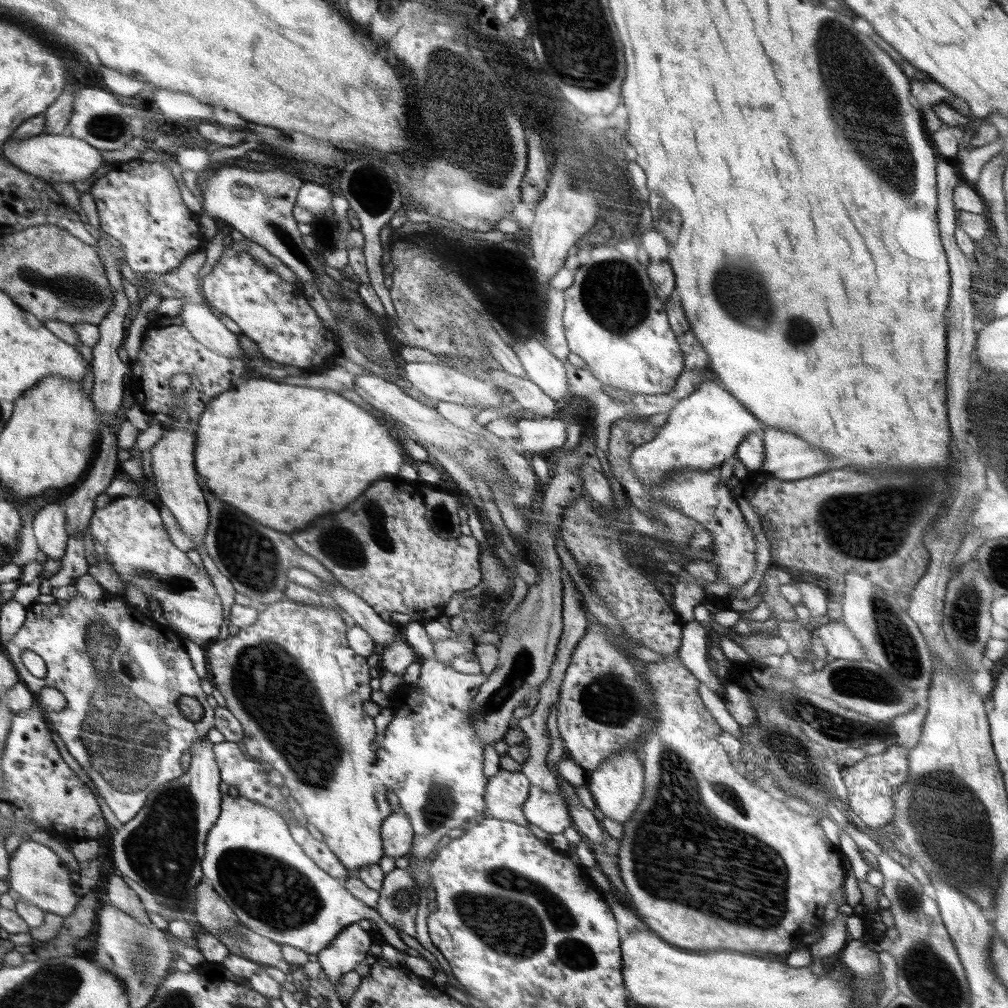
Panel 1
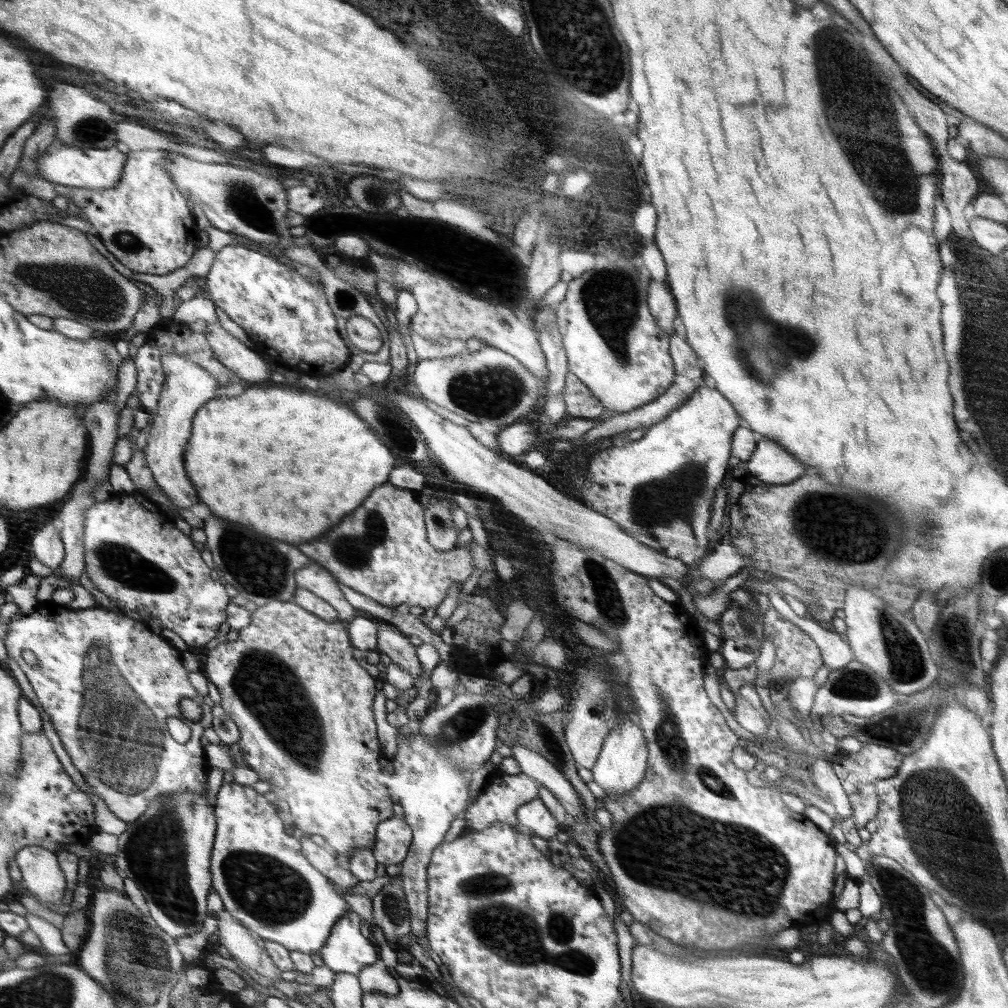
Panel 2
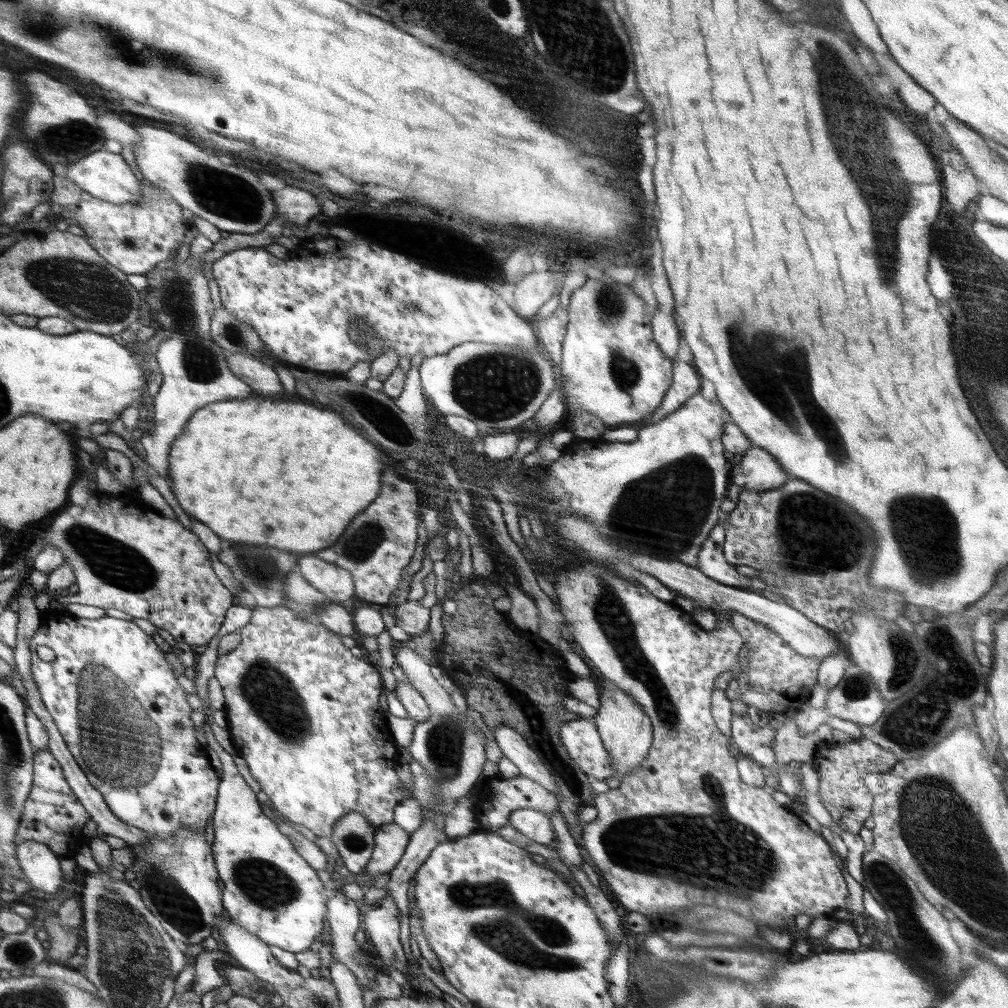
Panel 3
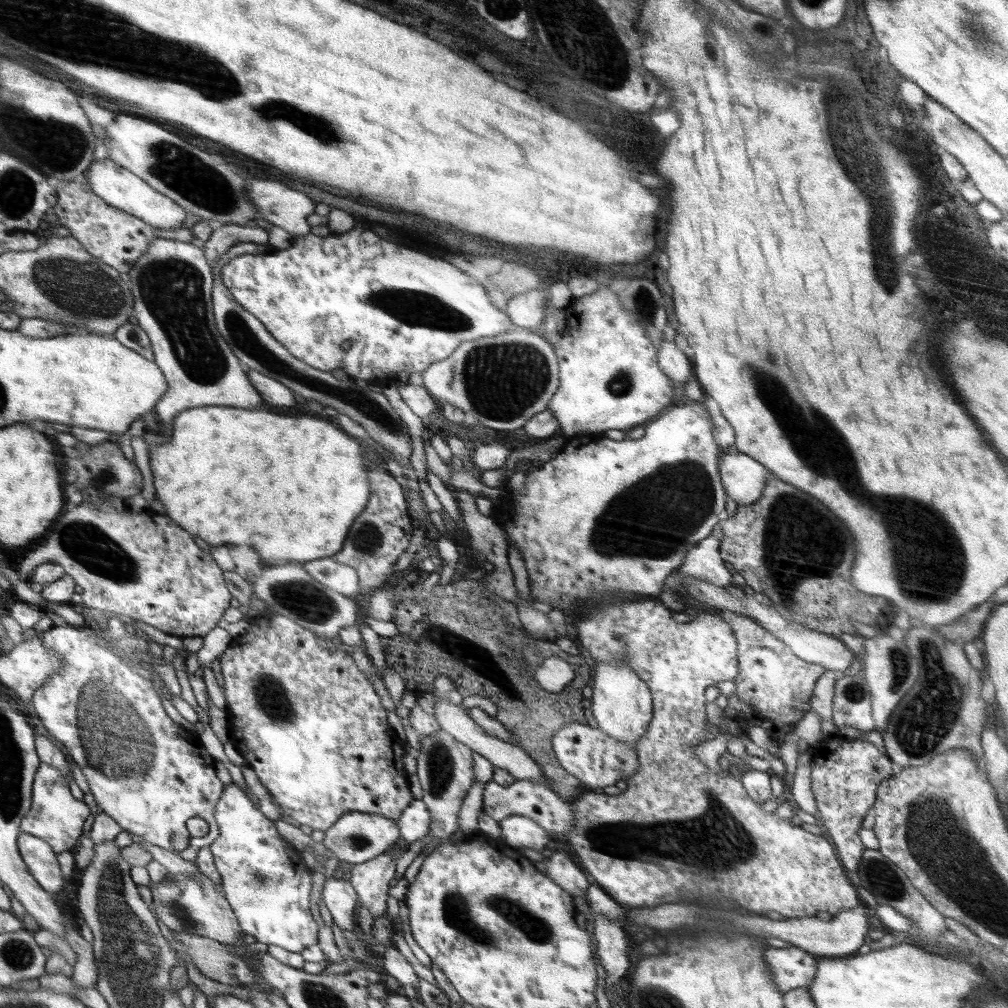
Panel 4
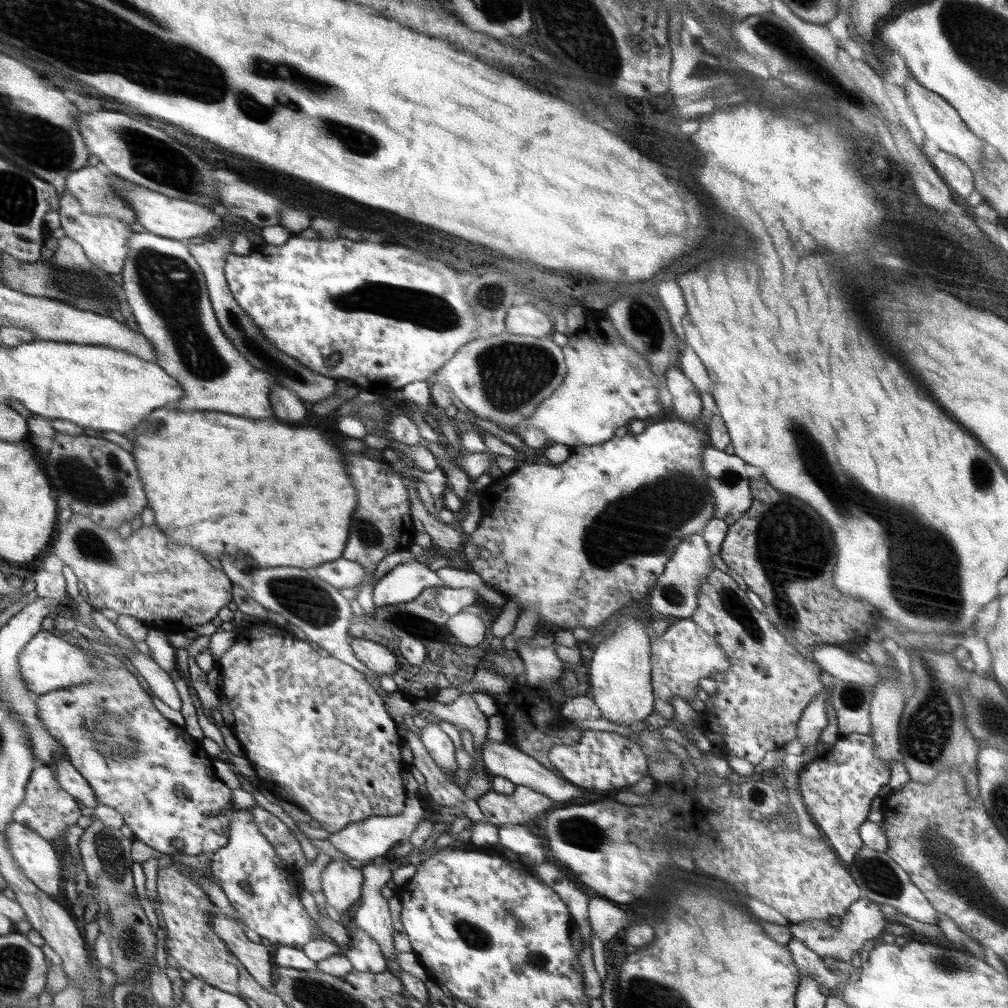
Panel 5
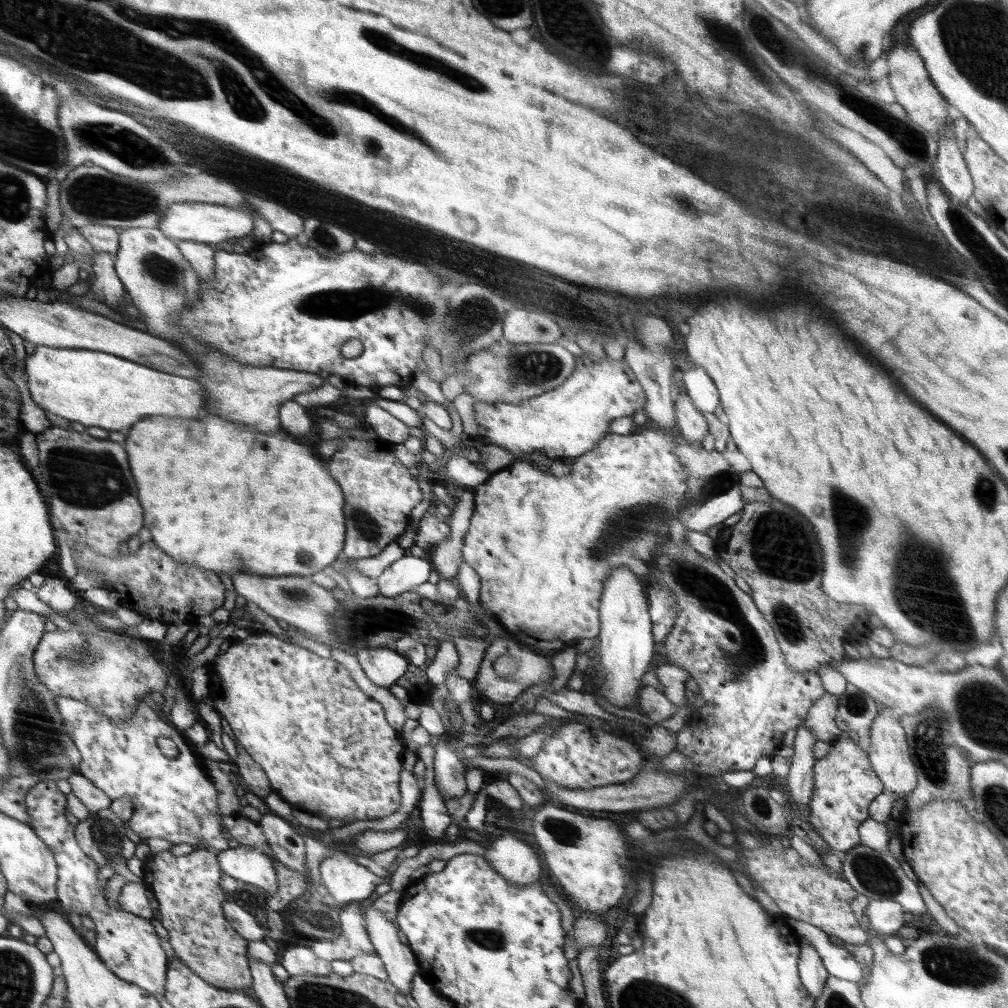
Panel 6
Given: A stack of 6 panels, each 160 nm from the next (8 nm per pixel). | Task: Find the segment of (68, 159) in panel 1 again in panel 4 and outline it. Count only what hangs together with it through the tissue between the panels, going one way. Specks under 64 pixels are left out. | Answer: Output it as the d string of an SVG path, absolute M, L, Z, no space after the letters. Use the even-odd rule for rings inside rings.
M109 158L101 161L95 159L94 165L90 166L90 170L85 174L88 177L90 190L100 198L105 199L110 207L116 207L118 210L126 211L136 218L141 218L150 226L176 229L182 227L184 220L186 220L187 210L182 205L178 205L165 194L160 194L145 179L140 178Z

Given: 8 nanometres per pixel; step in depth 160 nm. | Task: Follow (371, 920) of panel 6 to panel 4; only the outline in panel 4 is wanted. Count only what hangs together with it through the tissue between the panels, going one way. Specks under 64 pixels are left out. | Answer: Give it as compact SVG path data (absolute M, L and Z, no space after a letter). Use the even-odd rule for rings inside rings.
M400 836L400 839L394 845L388 846L388 850L380 856L363 864L351 865L347 873L361 906L365 906L374 918L379 918L386 912L388 888L391 888L390 880L394 878L396 868L396 862L390 856L395 845L402 848L400 852L404 852L408 842Z

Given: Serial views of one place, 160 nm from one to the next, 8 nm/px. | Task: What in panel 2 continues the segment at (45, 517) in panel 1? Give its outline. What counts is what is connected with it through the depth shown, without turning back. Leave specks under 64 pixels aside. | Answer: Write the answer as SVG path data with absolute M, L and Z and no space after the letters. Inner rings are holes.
M45 522L34 534L31 550L44 566L58 569L65 557L65 548L61 535L52 522Z

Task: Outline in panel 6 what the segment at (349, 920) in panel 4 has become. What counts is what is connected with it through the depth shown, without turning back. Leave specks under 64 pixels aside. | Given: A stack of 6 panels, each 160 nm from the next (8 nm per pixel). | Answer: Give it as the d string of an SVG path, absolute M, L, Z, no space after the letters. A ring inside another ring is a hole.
M330 854L319 866L321 884L340 908L344 904L367 899L384 881L369 869L346 858L344 854Z

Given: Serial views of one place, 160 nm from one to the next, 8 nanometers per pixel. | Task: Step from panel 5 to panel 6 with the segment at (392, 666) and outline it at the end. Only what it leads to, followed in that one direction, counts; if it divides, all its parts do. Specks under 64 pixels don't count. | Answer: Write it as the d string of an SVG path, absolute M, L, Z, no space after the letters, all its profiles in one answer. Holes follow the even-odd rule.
M367 648L356 654L366 676L376 685L389 688L407 671L409 662L389 648Z

